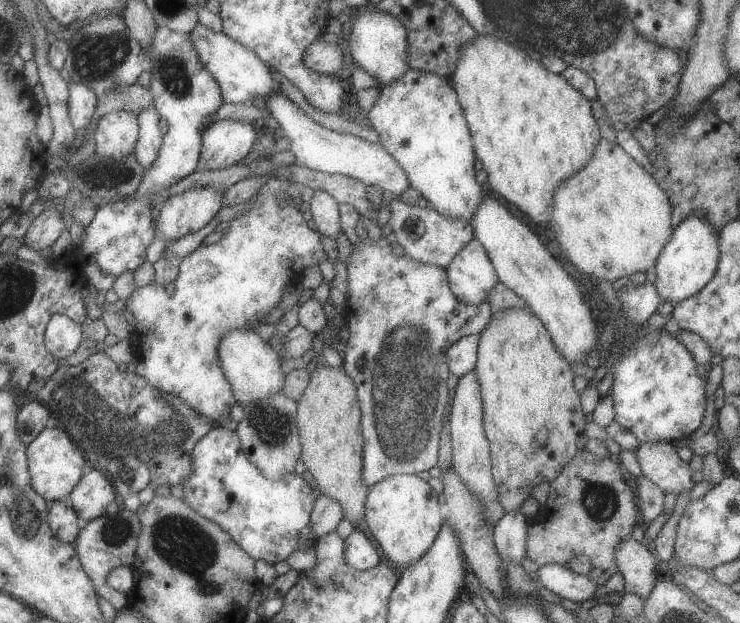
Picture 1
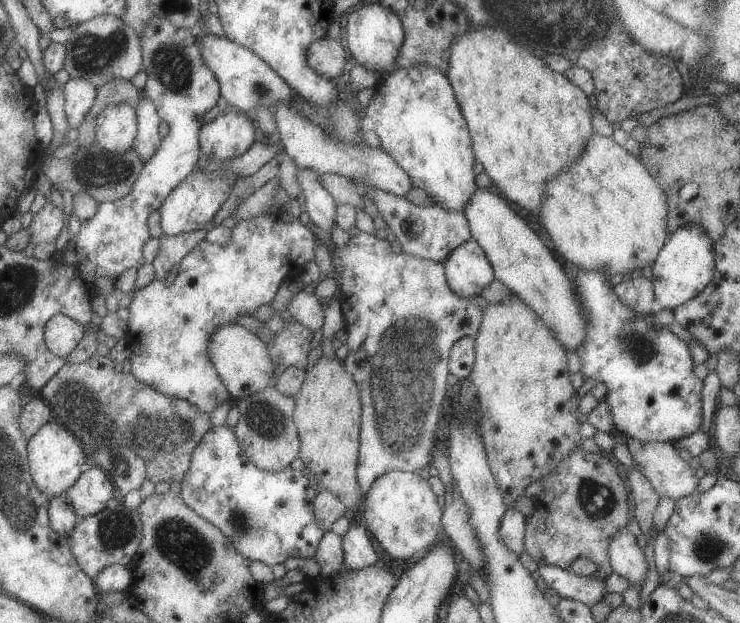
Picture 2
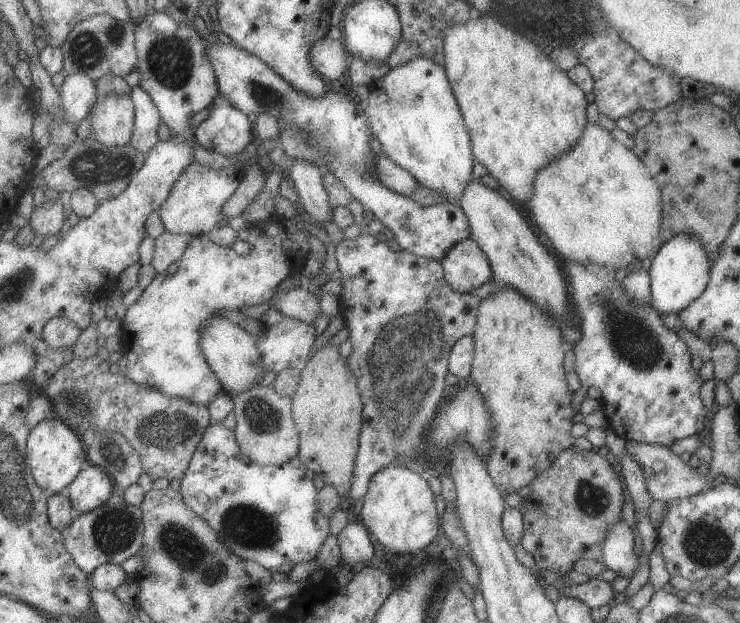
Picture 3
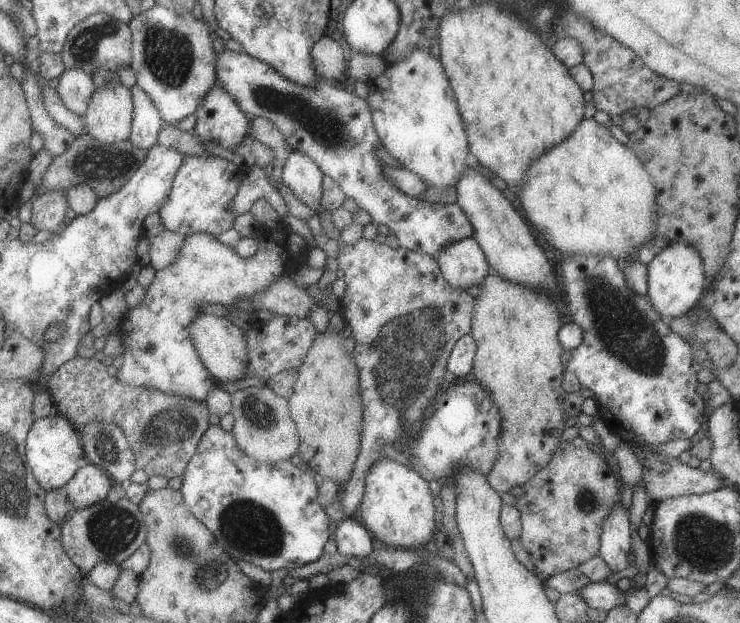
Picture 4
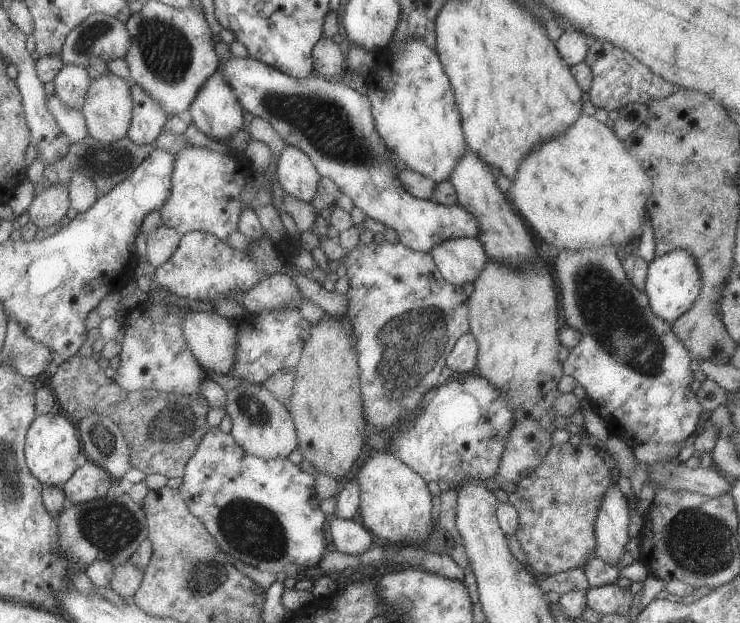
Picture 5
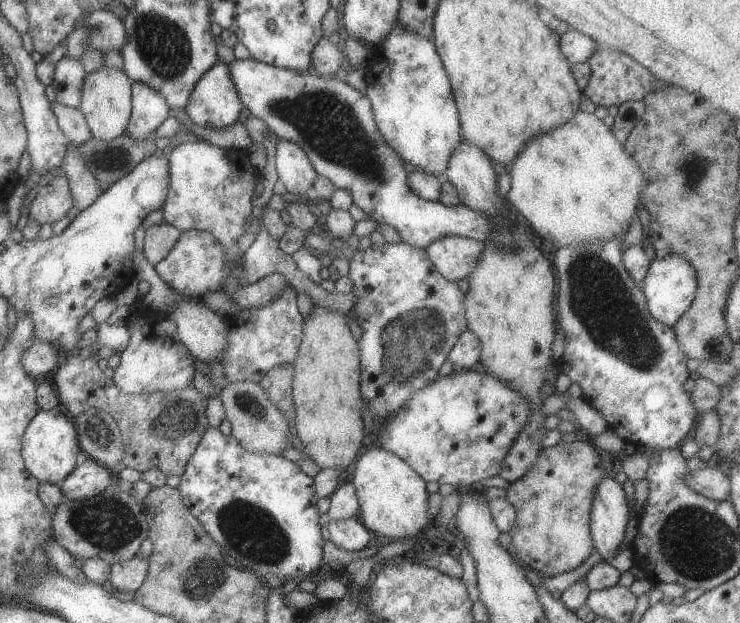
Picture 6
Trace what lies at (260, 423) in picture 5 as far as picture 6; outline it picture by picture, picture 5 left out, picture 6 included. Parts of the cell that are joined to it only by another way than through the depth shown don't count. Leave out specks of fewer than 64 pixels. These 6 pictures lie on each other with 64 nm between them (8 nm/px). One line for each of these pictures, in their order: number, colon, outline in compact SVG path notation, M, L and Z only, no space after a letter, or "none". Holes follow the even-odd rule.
6: M235 382L221 390L219 400L223 402L225 416L231 422L231 436L253 454L263 456L279 456L279 452L291 448L291 436L289 436L289 424L287 418L281 414L281 410L269 400L267 392L259 384L251 382Z

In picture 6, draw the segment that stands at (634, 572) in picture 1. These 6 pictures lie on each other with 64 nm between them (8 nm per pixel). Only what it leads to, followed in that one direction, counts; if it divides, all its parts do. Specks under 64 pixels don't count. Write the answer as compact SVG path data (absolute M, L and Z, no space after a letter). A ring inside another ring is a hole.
M607 474L605 480L597 486L595 498L591 504L591 538L593 548L599 552L601 562L609 564L611 558L621 552L621 540L625 526L629 522L629 504L613 474Z

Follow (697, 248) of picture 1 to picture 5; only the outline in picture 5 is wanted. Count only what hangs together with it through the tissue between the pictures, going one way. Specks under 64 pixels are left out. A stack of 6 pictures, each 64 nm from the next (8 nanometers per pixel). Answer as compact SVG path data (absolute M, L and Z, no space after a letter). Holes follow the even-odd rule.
M671 250L665 252L665 256L655 256L649 262L647 278L645 278L645 294L649 298L649 306L655 316L659 316L663 322L673 324L679 316L683 316L689 308L693 308L695 300L701 292L701 272L697 268L697 262L687 250Z

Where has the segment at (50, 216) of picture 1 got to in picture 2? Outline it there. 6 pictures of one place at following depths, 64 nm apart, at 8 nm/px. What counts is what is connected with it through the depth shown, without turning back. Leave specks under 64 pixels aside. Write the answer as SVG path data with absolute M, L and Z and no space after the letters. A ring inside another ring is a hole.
M47 200L47 204L33 216L31 224L29 224L29 234L31 234L31 242L29 246L37 246L37 244L45 244L45 242L55 242L59 232L65 228L63 216L53 204L51 200Z

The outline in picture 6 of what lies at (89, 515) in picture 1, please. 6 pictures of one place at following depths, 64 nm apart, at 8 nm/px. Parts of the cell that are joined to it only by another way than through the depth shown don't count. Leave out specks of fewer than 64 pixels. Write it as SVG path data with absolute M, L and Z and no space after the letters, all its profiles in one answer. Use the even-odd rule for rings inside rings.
M87 458L63 482L59 482L59 488L63 492L65 502L75 502L75 500L87 500L103 494L105 486L113 482L115 476L105 466Z

